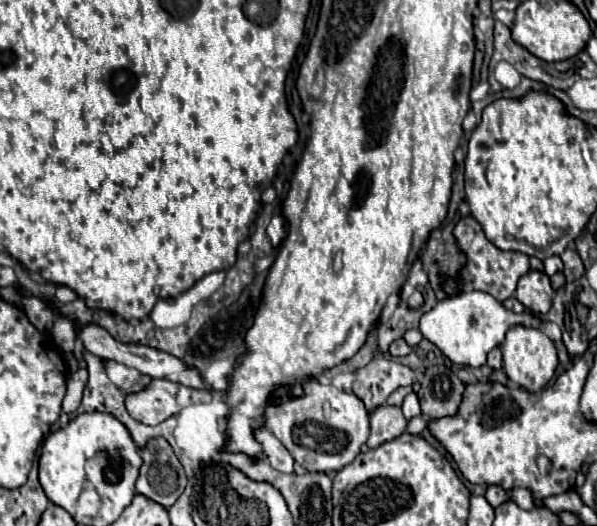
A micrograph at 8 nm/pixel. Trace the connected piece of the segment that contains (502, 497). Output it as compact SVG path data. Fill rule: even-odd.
M489 485L485 497L487 497L487 501L489 501L493 507L499 507L499 505L503 505L505 501L511 499L511 497L505 493L505 489L501 489L499 485Z

